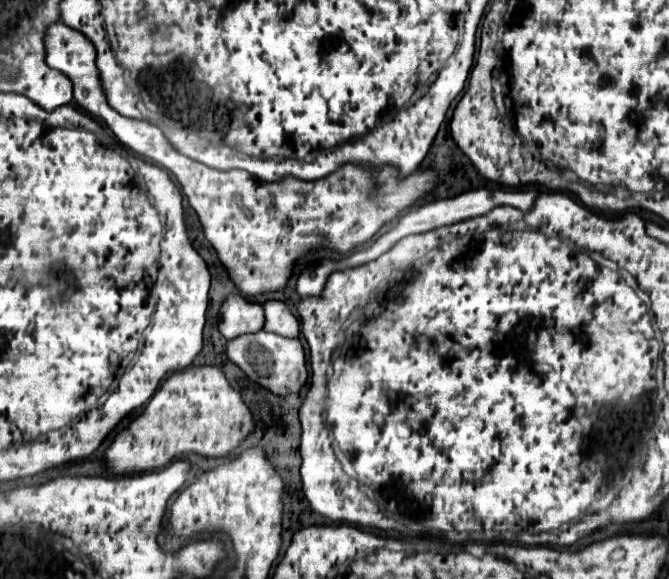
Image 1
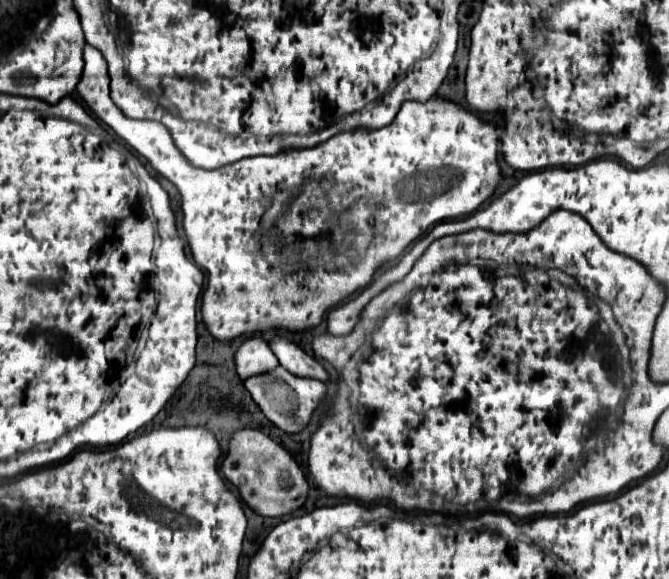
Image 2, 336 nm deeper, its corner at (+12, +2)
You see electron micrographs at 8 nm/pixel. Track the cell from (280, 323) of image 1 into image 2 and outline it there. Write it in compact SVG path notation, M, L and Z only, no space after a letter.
M274 336L272 342L270 342L270 348L276 354L276 358L280 360L282 368L286 368L288 372L292 372L300 378L316 378L320 382L330 380L330 376L322 368L322 364L318 364L312 356L304 354L294 342L290 342L282 336Z

